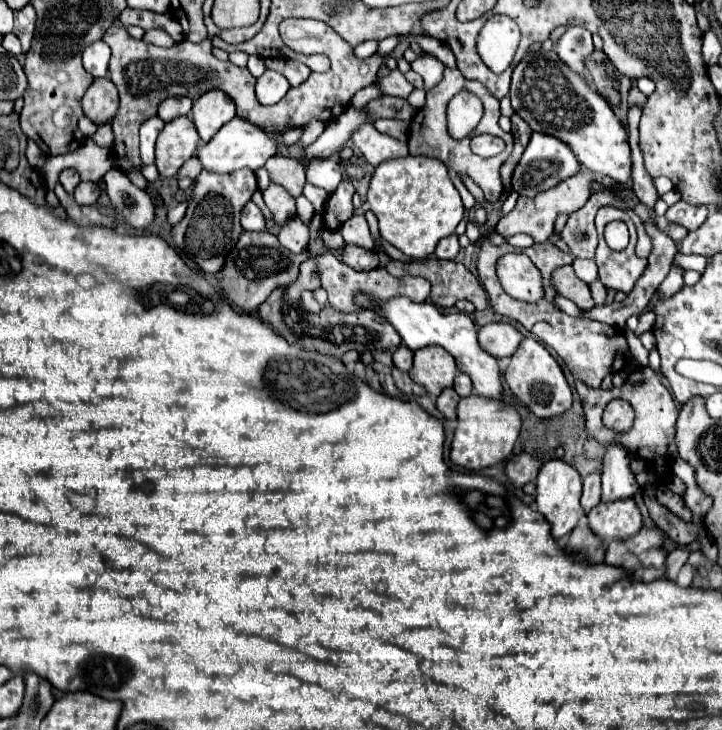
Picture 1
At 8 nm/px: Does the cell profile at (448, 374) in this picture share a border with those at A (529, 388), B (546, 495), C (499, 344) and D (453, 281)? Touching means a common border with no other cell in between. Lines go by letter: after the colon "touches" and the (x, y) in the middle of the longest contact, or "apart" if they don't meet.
A: apart
B: apart
C: apart
D: apart

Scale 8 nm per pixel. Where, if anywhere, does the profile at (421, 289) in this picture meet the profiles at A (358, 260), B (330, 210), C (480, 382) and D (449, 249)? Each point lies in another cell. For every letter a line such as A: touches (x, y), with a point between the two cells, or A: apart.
A: touches (354, 269)
B: touches (323, 221)
C: touches (387, 300)
D: apart

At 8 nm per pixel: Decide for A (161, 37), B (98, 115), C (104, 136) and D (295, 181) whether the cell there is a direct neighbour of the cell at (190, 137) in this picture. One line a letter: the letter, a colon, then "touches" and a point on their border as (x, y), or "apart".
A: apart
B: apart
C: apart
D: apart

